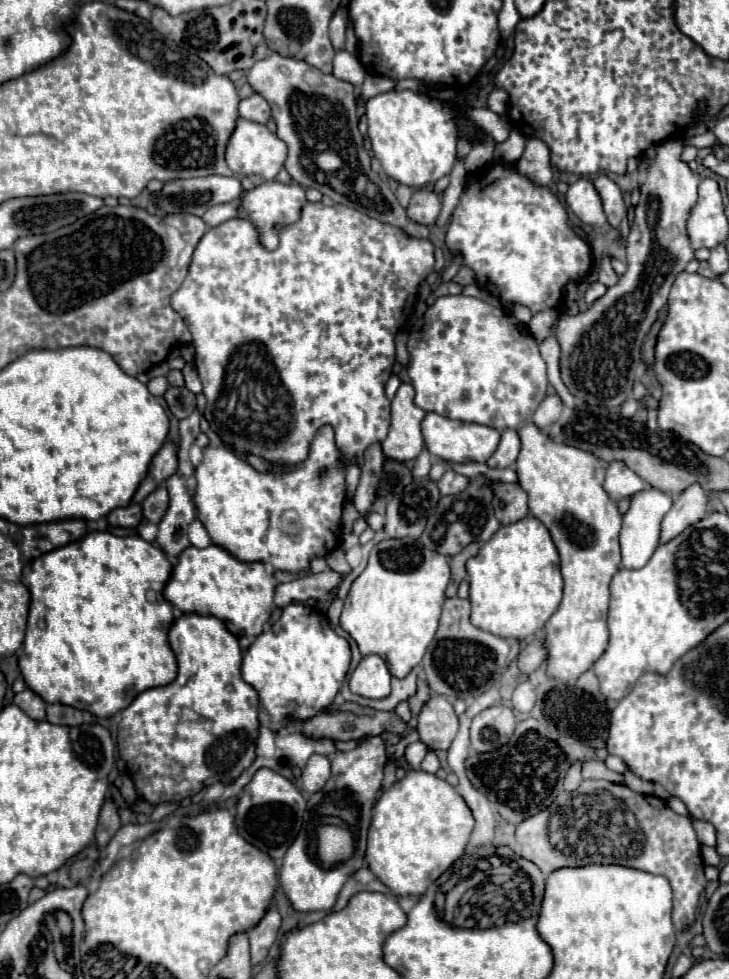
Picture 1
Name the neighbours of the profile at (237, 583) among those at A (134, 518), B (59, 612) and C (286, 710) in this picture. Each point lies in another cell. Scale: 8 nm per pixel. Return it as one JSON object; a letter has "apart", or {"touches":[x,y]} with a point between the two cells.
{"A":"apart","B":{"touches":[165,585]},"C":{"touches":[261,632]}}

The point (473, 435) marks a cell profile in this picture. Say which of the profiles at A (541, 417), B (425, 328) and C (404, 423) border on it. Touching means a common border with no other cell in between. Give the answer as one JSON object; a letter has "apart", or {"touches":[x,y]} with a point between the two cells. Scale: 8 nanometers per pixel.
{"A":"apart","B":{"touches":[464,421]},"C":{"touches":[421,431]}}

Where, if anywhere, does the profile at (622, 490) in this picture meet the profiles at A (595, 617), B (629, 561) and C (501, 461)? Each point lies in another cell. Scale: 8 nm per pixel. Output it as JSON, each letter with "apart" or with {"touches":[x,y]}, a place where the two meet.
{"A":{"touches":[603,485]},"B":{"touches":[639,491]},"C":"apart"}

